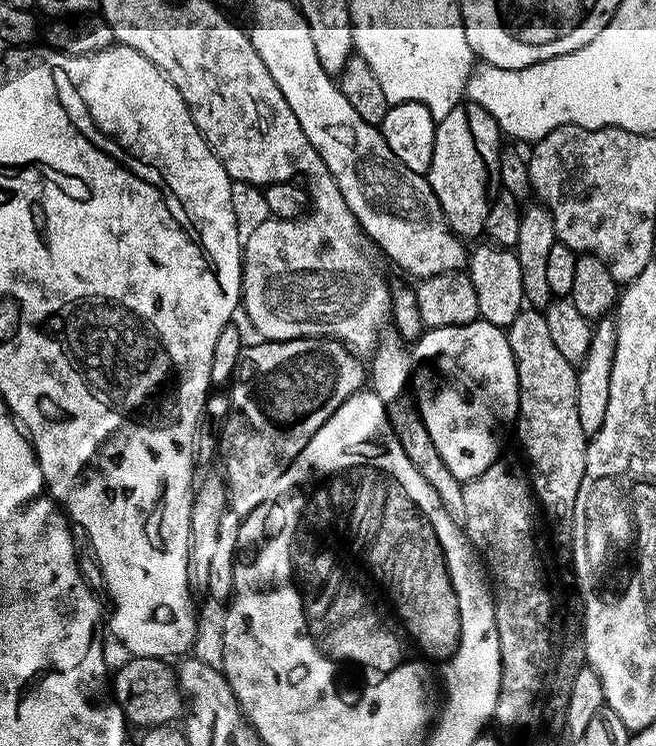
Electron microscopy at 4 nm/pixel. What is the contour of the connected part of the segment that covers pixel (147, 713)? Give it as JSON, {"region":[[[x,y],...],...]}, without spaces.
{"region":[[[153,656],[128,658],[117,672],[115,669],[110,680],[110,692],[117,706],[124,711],[124,719],[129,725],[136,727],[137,724],[140,730],[157,728],[160,724],[171,725],[186,712],[186,701],[184,693],[180,691],[177,669],[169,661]]]}

